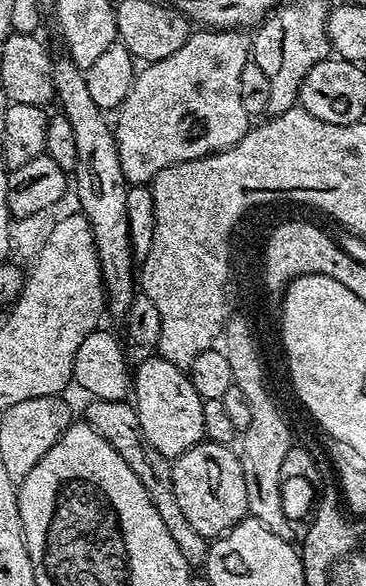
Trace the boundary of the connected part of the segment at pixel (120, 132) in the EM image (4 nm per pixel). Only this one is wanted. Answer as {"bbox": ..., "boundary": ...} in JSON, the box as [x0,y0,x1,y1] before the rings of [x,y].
{"bbox":[113,30,251,185],"boundary":[[[195,30],[181,50],[169,54],[169,58],[138,69],[125,102],[117,109],[116,116],[119,117],[113,120],[117,154],[128,185],[150,185],[161,170],[177,162],[189,162],[193,158],[224,152],[241,139],[249,130],[249,118],[241,107],[241,66],[249,63],[250,56],[251,40],[246,31]]]}

